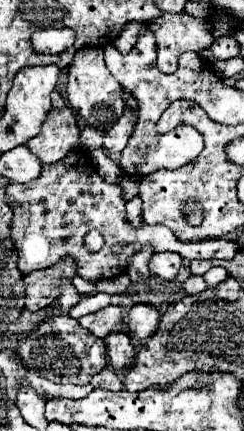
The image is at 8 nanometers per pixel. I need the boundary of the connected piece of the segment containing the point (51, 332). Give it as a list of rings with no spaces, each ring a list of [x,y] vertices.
[[[60,277],[56,283],[60,287],[60,295],[58,295],[58,299],[54,299],[52,307],[46,307],[46,311],[52,315],[48,315],[42,323],[38,323],[30,335],[18,339],[18,343],[16,343],[18,359],[22,359],[22,363],[26,363],[26,367],[34,367],[34,371],[38,371],[38,375],[42,375],[54,383],[88,385],[90,379],[108,365],[106,345],[100,337],[86,331],[76,319],[72,319],[68,315],[70,307],[74,307],[82,299],[82,295],[76,291],[72,281],[66,277]]]

